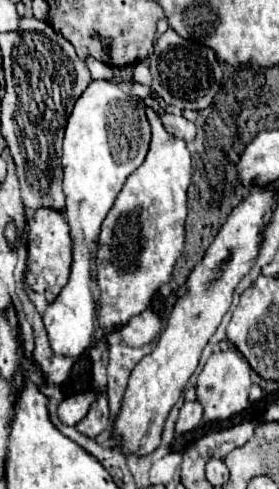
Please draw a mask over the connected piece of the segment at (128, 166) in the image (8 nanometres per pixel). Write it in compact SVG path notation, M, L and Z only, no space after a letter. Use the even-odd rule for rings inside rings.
M91 81L67 119L61 165L65 175L63 193L67 197L65 215L73 237L73 263L67 285L43 313L43 323L55 355L79 357L91 343L95 331L95 295L91 285L99 227L125 179L143 163L149 139L151 129L143 105L139 99L123 93L113 81Z

